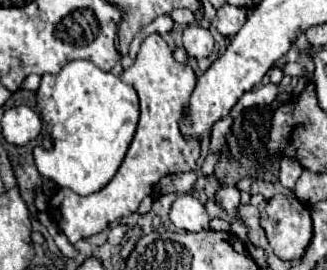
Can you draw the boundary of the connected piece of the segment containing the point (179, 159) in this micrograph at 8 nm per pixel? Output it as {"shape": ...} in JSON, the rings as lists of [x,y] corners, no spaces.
{"shape":[[[151,34],[143,40],[135,64],[123,72],[121,80],[137,90],[141,102],[141,118],[119,172],[105,188],[91,196],[79,196],[63,188],[49,202],[49,216],[53,216],[69,242],[99,234],[111,222],[123,216],[131,216],[133,212],[137,212],[141,200],[153,192],[153,186],[159,182],[161,176],[191,172],[199,162],[199,144],[193,140],[185,140],[177,124],[195,88],[193,68],[179,64],[173,58],[167,42],[159,34]]]}

